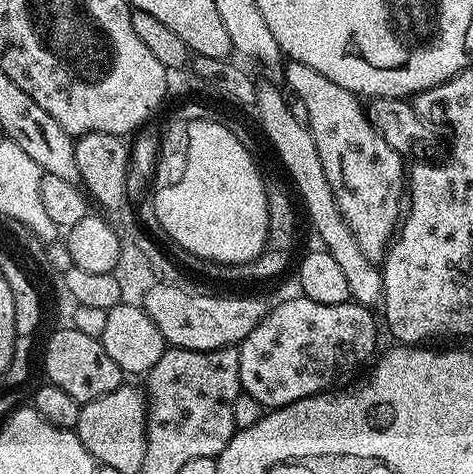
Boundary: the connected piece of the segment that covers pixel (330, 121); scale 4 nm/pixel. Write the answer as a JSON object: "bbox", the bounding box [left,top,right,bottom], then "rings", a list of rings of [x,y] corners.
{"bbox":[282,61,406,260],"rings":[[[288,61],[283,64],[282,79],[288,82],[287,90],[292,90],[304,106],[302,115],[314,137],[314,149],[318,149],[326,181],[330,181],[330,189],[346,225],[354,233],[354,241],[358,241],[358,247],[368,259],[383,260],[402,219],[406,163],[404,167],[401,152],[386,145],[386,137],[370,121],[358,96],[342,89],[342,85],[334,85],[330,77],[322,77],[318,69]]]}

